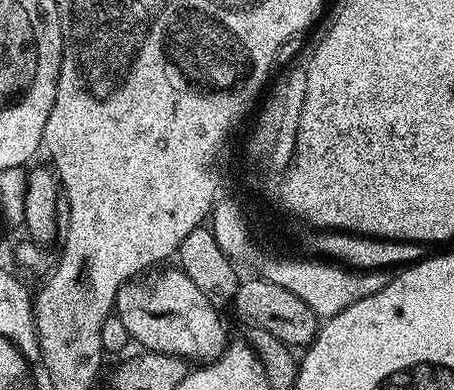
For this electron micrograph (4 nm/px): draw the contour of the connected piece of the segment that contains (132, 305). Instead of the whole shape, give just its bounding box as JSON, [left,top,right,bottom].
[114,267,228,363]

